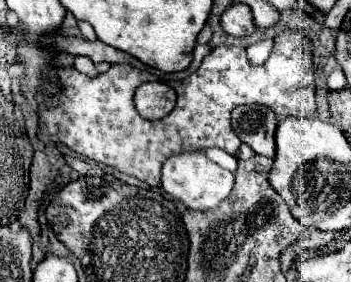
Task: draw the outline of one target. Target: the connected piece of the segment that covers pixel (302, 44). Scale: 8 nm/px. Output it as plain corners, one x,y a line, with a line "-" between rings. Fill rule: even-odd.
284,29
280,35
274,37
274,49
264,65
252,65
246,57
244,47
234,45
220,45
212,49
212,53
202,61
198,71
188,75
182,81
172,81
170,87
176,91
178,101
172,113
168,113
160,121
146,121
138,115
132,97
138,85
152,81
152,73
140,71
126,63
112,63
106,73
100,73
96,77
88,77
80,73
78,69
58,69
56,71
58,81
62,83
64,91
60,97
38,97
40,103
40,129
38,137
42,141
54,141
64,143
70,149
78,151
80,155
94,159
104,165
112,165
122,173
134,175
140,181
148,183
150,187
160,185
160,167
162,161
170,153
178,153
186,147
218,147
230,153
232,157
238,157
238,137
234,131
230,131
230,111
238,105
246,103
262,103
268,109
272,109
278,117
288,115
300,115
300,117
314,117
316,115
316,85
314,85
314,65
312,65
312,41
302,35
296,29

